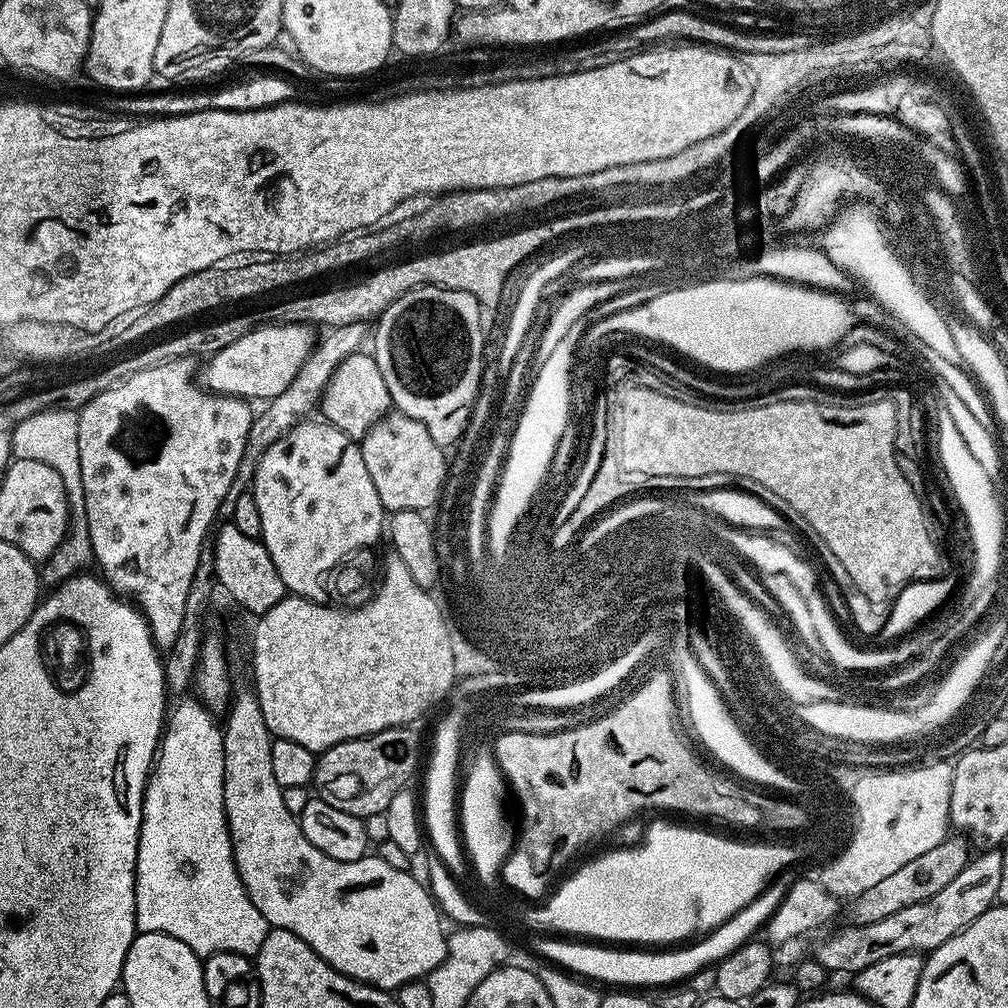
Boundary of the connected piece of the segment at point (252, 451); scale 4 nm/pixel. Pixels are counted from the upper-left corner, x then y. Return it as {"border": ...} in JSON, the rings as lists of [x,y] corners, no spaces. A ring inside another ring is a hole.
{"border":[[[347,323],[346,326],[331,328],[326,332],[326,336],[312,349],[310,355],[307,356],[306,362],[298,370],[293,382],[282,394],[278,394],[274,399],[267,401],[267,404],[261,414],[253,419],[250,433],[247,435],[246,447],[242,452],[242,459],[238,464],[238,471],[234,476],[234,481],[230,484],[230,489],[226,492],[226,498],[217,512],[217,517],[221,521],[229,521],[235,509],[235,503],[244,492],[251,489],[254,478],[254,470],[262,458],[262,454],[266,452],[278,440],[284,436],[298,423],[301,423],[312,410],[319,405],[321,394],[329,379],[336,372],[340,362],[345,360],[350,354],[361,351],[364,340],[365,323]]]}

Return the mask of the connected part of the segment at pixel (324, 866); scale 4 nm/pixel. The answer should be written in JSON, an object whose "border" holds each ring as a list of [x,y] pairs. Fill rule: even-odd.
{"border":[[[237,687],[235,689],[226,709],[227,716],[228,721],[225,719],[222,724],[224,730],[224,757],[226,758],[226,766],[224,767],[224,809],[228,819],[228,832],[232,836],[232,852],[236,856],[236,869],[242,878],[242,886],[246,886],[246,894],[250,894],[250,902],[254,902],[254,906],[258,906],[262,918],[266,918],[266,922],[272,928],[290,930],[290,934],[298,934],[298,938],[302,938],[302,942],[306,942],[306,946],[310,946],[310,950],[314,950],[314,954],[321,956],[331,968],[363,984],[385,990],[395,990],[404,984],[427,978],[444,961],[448,949],[448,936],[446,931],[444,932],[445,921],[442,919],[442,912],[429,889],[423,883],[420,885],[412,877],[413,873],[411,871],[394,870],[394,866],[386,866],[386,862],[382,862],[379,855],[376,854],[366,854],[360,860],[354,862],[338,862],[334,858],[322,854],[322,850],[315,848],[310,842],[310,838],[306,838],[306,834],[302,834],[299,819],[292,816],[290,810],[286,810],[286,802],[282,802],[284,789],[278,786],[278,782],[274,778],[274,770],[270,767],[270,746],[274,737],[268,731],[266,722],[262,718],[262,706],[251,687]]]}

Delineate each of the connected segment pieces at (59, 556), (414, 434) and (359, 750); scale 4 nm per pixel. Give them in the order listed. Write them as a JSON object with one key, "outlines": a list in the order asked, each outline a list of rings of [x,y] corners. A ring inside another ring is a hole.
{"outlines":[[[[47,409],[45,412],[26,418],[10,433],[12,455],[17,460],[30,462],[46,462],[54,470],[58,470],[58,478],[62,478],[64,493],[68,495],[68,531],[64,533],[64,541],[58,546],[51,560],[42,568],[42,580],[45,585],[58,586],[63,580],[83,573],[89,563],[93,563],[92,543],[90,542],[90,526],[86,522],[86,494],[82,488],[82,462],[78,454],[78,422],[79,415],[70,409]]],[[[389,415],[372,429],[370,438],[359,441],[362,462],[366,462],[366,470],[370,478],[374,478],[374,490],[378,490],[378,498],[382,498],[382,506],[389,513],[402,510],[424,512],[435,505],[440,498],[444,482],[449,474],[449,461],[444,458],[445,449],[430,438],[430,430],[422,426],[422,422],[411,420],[409,416]]],[[[412,726],[387,728],[372,736],[338,742],[316,758],[311,787],[319,799],[358,817],[387,813],[394,794],[409,783],[420,760],[420,736]]]]}

